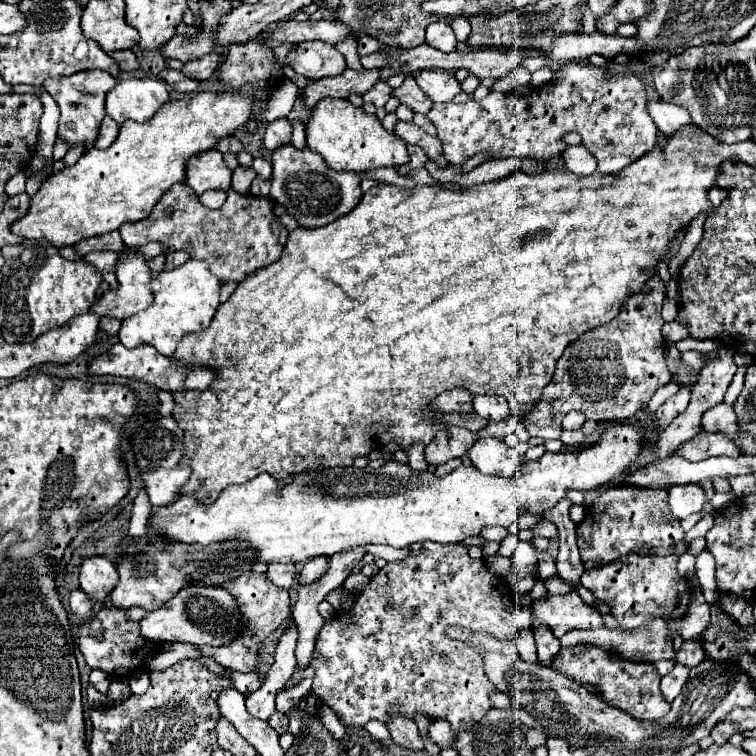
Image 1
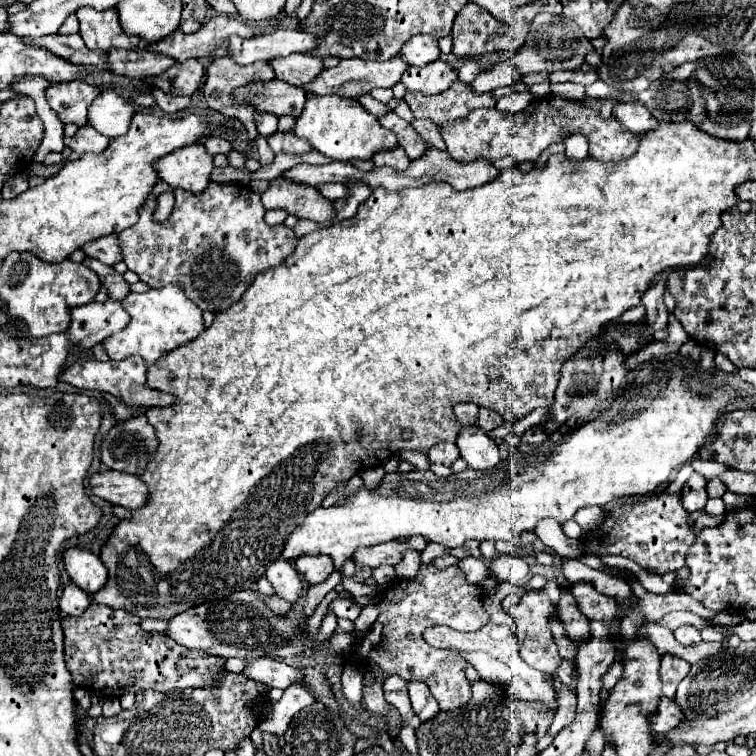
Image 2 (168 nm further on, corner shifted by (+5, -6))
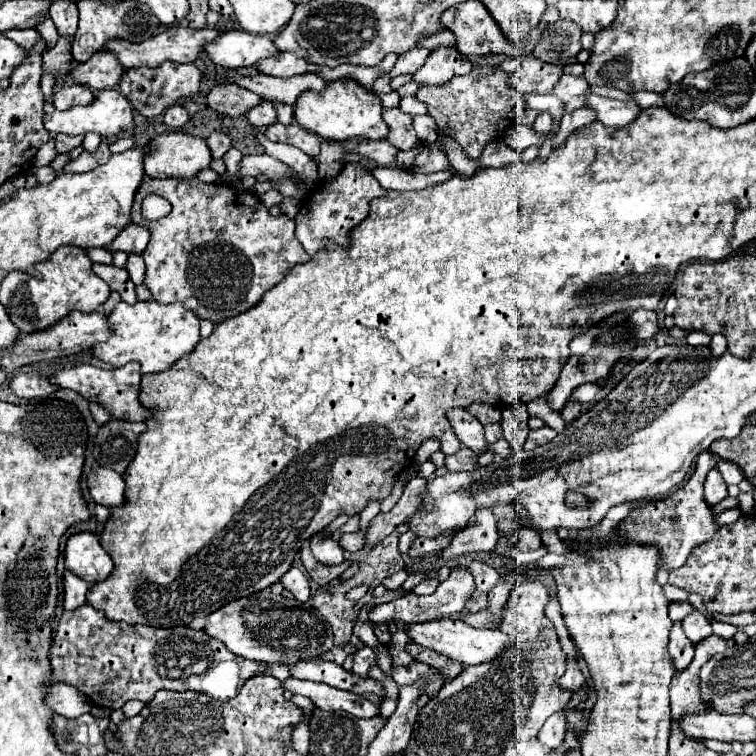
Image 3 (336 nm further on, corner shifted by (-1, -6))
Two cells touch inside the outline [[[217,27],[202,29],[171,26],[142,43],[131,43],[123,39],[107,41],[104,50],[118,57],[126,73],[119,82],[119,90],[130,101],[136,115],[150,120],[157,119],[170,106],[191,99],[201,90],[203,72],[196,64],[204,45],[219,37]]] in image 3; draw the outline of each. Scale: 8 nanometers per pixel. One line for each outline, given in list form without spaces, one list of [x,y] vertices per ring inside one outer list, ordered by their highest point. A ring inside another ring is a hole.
[[[171,26],[162,29],[159,34],[149,37],[146,41],[142,43],[131,43],[131,41],[126,41],[123,39],[114,39],[107,41],[104,50],[112,52],[112,54],[118,57],[122,66],[126,70],[149,66],[158,67],[165,63],[165,61],[170,61],[173,63],[185,64],[193,63],[199,60],[200,53],[205,52],[204,45],[214,41],[219,37],[220,31],[217,27],[205,27],[202,29],[196,28],[184,28],[182,26]]]
[[[165,61],[158,67],[143,66],[126,70],[118,88],[123,97],[130,101],[138,117],[155,120],[170,106],[193,98],[201,90],[203,76],[195,62],[179,64]]]

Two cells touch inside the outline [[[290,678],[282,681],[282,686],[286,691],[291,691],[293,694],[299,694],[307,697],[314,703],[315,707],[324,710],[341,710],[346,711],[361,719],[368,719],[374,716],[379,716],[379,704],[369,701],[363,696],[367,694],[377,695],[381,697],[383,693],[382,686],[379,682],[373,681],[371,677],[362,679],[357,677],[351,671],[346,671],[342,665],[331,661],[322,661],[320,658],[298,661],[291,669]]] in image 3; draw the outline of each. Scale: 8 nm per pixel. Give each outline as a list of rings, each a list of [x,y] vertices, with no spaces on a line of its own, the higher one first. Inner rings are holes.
[[[320,658],[298,661],[291,669],[292,677],[303,680],[327,683],[334,688],[350,691],[358,695],[377,695],[381,697],[383,693],[379,682],[373,681],[371,677],[362,679],[351,671],[346,671],[342,665],[331,661],[322,661]]]
[[[300,678],[284,679],[281,682],[286,691],[307,697],[315,707],[324,710],[346,711],[361,719],[379,716],[379,704],[365,699],[363,695],[334,688],[327,683],[303,680]]]

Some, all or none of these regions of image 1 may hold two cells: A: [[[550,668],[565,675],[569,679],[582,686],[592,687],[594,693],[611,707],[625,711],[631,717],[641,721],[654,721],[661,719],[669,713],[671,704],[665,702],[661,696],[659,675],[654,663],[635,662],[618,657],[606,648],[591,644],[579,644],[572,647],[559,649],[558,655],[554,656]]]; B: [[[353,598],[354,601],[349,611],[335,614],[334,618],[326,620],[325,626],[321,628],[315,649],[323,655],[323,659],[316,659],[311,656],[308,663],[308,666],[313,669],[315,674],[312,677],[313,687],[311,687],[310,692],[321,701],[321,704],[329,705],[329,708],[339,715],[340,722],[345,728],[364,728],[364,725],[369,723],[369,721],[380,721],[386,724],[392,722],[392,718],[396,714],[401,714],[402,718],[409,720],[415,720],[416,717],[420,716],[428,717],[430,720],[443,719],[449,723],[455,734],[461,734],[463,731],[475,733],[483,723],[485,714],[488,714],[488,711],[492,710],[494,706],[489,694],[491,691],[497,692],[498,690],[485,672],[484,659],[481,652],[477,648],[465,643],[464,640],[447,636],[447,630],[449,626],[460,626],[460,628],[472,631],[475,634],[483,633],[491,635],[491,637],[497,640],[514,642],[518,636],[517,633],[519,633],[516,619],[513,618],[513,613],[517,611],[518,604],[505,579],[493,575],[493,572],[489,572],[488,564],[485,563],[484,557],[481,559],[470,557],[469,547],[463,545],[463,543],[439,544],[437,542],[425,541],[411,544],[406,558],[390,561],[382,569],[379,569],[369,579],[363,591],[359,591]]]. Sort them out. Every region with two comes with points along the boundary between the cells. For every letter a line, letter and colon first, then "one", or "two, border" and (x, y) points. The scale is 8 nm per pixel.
A: one
B: one

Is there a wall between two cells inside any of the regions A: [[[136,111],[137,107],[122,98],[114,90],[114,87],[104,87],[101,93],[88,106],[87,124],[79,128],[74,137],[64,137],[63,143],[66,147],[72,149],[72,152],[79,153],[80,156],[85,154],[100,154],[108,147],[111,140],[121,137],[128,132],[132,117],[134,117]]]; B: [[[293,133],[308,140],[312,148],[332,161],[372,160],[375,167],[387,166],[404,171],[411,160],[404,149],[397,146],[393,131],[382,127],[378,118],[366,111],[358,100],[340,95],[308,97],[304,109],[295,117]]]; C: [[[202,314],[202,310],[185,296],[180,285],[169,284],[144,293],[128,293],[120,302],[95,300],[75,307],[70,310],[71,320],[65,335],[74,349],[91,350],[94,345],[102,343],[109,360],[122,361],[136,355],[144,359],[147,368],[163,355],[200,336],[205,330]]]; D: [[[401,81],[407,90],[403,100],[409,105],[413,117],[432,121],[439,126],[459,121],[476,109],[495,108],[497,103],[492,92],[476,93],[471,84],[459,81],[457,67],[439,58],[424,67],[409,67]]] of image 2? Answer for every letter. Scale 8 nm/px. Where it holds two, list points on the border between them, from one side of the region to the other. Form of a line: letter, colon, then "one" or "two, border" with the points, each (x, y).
A: two, border (87, 124), (107, 136), (110, 140)
B: two, border (397, 146), (380, 149), (371, 159)
C: two, border (120, 302), (121, 307), (128, 316), (128, 321), (123, 328), (107, 336), (101, 342)
D: two, border (457, 80), (448, 88), (436, 94), (424, 94), (414, 90), (407, 91)

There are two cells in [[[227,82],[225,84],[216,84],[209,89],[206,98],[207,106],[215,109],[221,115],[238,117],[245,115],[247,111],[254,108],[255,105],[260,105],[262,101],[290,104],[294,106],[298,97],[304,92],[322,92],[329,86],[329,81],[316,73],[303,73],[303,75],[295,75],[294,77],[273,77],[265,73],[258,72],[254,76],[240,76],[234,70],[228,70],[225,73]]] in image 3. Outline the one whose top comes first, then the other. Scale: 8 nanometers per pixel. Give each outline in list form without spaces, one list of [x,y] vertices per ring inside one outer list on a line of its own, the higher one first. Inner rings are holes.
[[[234,70],[225,73],[227,82],[235,83],[240,87],[249,89],[264,100],[290,104],[294,106],[298,97],[304,92],[322,92],[329,86],[329,81],[316,73],[303,73],[294,77],[273,77],[258,72],[254,76],[240,76]]]
[[[229,82],[216,84],[209,89],[205,98],[207,106],[221,115],[230,117],[245,115],[255,105],[260,105],[264,101],[264,97]]]

